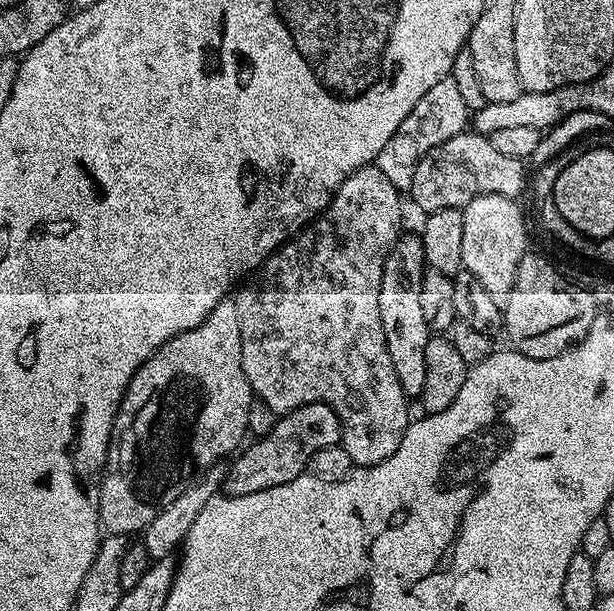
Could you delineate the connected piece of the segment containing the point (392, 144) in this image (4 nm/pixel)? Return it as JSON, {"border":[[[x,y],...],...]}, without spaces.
{"border":[[[449,77],[440,80],[440,84],[428,88],[428,92],[424,92],[424,96],[416,100],[416,108],[412,108],[412,112],[404,116],[404,124],[400,124],[396,132],[392,132],[392,140],[388,140],[384,148],[380,148],[376,165],[400,192],[409,191],[412,176],[416,176],[416,164],[420,164],[422,157],[432,152],[432,148],[444,144],[444,140],[463,133],[467,126],[468,111],[454,79]]]}

